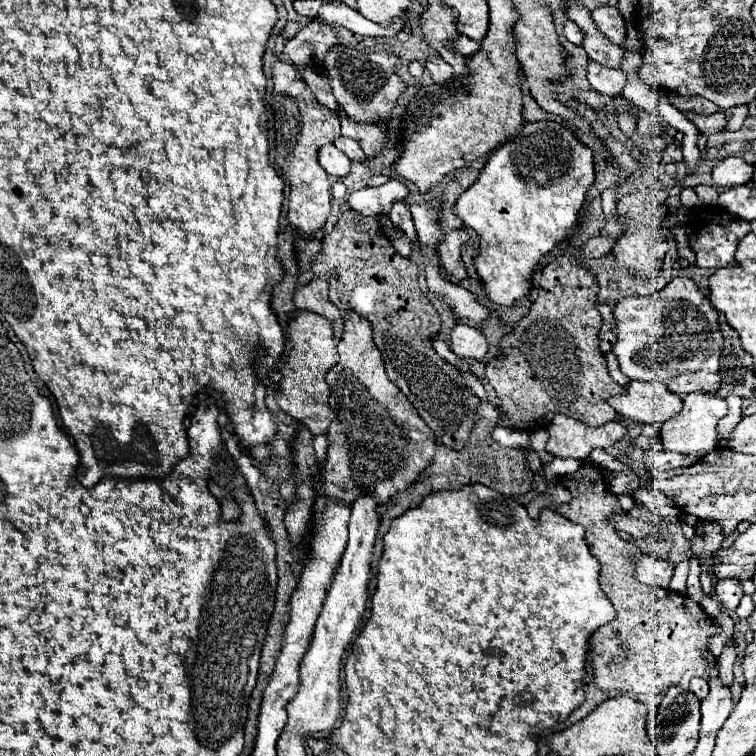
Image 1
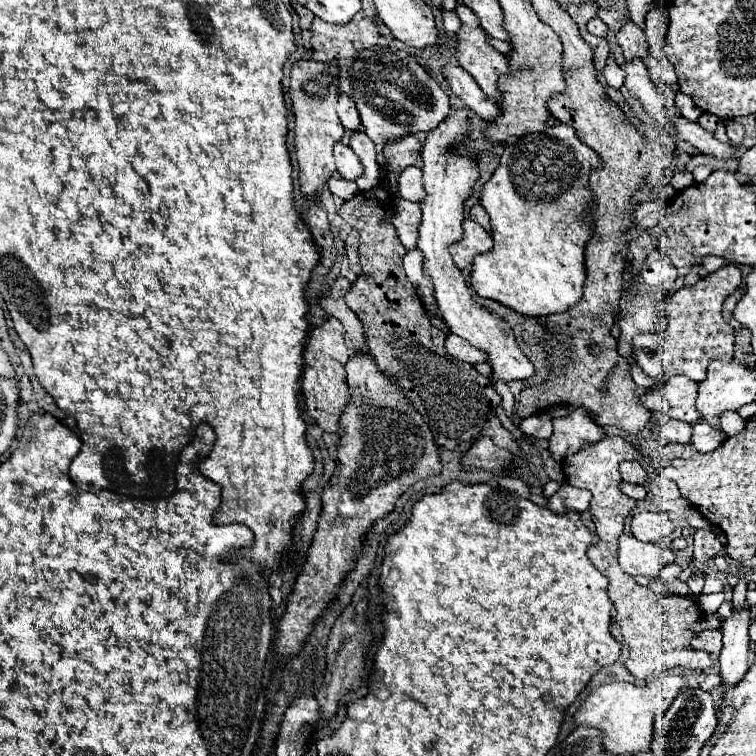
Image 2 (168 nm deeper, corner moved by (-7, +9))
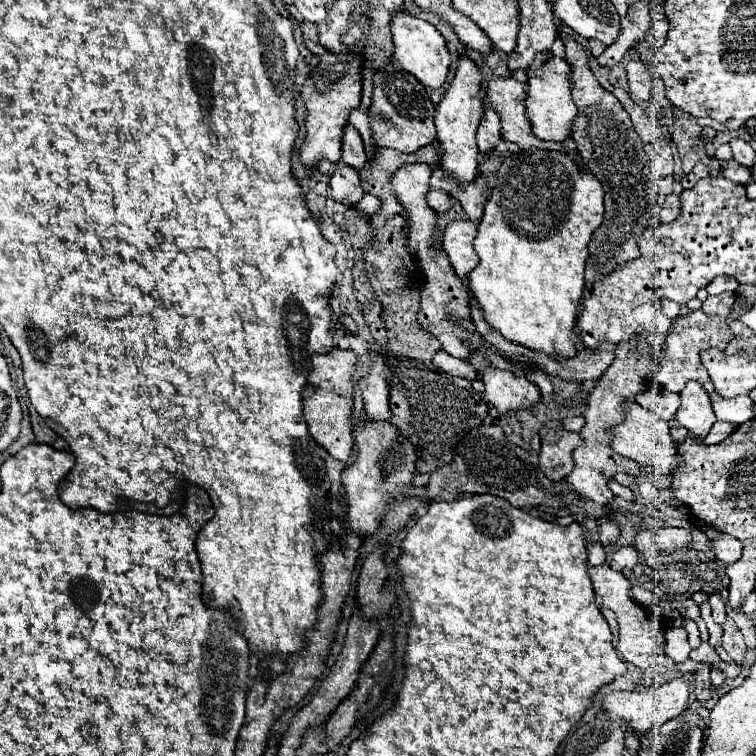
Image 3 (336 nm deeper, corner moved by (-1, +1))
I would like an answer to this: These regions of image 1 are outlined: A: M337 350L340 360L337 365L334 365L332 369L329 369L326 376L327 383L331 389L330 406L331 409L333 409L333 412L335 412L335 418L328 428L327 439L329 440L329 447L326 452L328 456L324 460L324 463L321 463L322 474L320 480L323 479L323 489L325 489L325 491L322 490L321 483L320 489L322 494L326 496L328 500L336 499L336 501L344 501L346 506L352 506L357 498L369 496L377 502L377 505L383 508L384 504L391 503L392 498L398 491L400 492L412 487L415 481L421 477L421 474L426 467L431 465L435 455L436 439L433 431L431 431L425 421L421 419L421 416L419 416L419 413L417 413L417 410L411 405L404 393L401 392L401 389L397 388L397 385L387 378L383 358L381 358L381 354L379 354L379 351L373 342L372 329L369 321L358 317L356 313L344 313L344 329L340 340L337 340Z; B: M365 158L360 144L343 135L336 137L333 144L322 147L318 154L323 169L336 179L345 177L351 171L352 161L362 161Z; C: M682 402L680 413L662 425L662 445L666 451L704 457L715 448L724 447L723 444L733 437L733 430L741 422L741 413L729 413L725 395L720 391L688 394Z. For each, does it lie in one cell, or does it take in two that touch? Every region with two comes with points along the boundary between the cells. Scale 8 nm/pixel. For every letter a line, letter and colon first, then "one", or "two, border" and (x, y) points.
A: one
B: two, border (331, 144), (334, 144), (351, 161)
C: two, border (729, 413), (715, 425), (718, 447)

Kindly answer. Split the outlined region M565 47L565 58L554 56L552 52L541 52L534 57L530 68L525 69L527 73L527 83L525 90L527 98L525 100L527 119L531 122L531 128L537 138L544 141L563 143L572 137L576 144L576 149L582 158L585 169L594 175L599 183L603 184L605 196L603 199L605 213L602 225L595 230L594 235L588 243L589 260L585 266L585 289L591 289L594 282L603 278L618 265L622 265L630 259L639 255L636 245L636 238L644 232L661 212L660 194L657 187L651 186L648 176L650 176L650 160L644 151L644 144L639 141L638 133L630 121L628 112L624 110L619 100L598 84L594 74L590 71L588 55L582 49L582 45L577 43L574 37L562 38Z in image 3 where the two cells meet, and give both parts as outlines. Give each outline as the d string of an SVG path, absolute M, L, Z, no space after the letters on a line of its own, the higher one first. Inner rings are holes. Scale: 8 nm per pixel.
M567 36L562 38L565 47L565 58L569 63L571 78L573 80L573 99L578 105L578 115L575 118L571 137L574 139L576 149L582 158L582 163L585 169L594 175L599 183L603 184L605 196L603 199L605 213L602 225L595 230L594 235L588 243L589 260L585 266L585 289L591 289L594 282L603 278L610 273L618 265L622 265L630 259L634 259L639 255L636 245L636 238L644 232L647 226L652 222L652 216L655 218L661 212L660 194L657 187L651 186L648 176L650 176L650 160L649 156L644 151L644 144L639 141L638 133L630 121L628 112L624 110L619 100L605 90L601 84L598 84L594 74L590 71L588 55L582 49L582 45L577 43L574 37Z
M541 52L534 57L530 68L525 69L527 83L525 100L527 119L537 138L544 141L561 142L571 137L571 130L578 115L578 105L573 99L573 80L569 63L554 56L552 52Z

